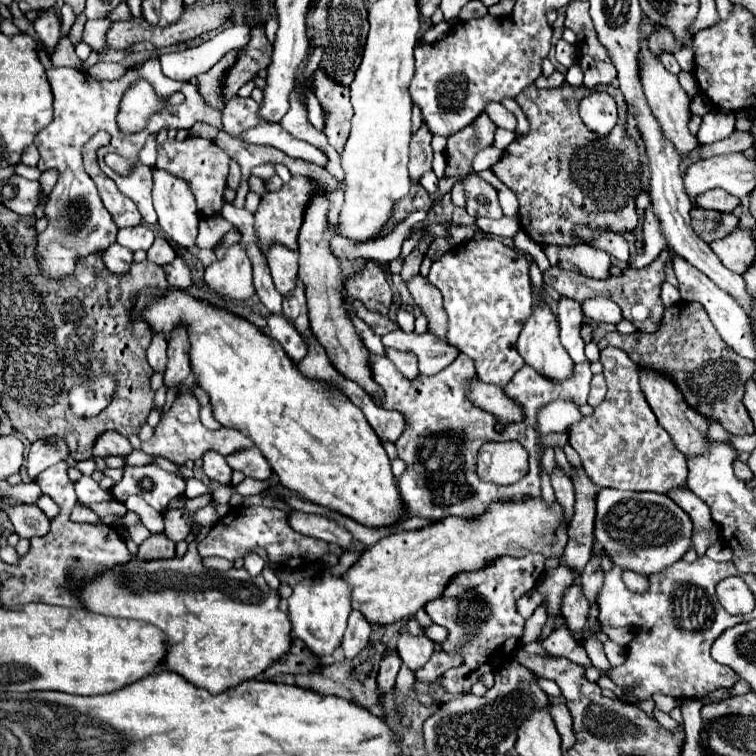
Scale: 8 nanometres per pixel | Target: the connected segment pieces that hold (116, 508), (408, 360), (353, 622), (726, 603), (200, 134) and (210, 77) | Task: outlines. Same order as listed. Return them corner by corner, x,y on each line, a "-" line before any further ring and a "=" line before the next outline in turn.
101,502
95,506
89,506
97,516
105,518
105,516
125,516
129,510
125,508
123,502
=
387,350
387,358
409,378
415,378
417,370
417,356
415,354
403,354
397,350
=
353,610
349,616
347,632
343,636
343,644
341,644
341,648
345,650
345,656
353,660
369,644
369,636
371,636
371,624
367,624
367,620
363,620
363,616
359,616
359,612
=
739,576
723,578
717,584
715,592
717,592
719,604
731,616
741,616
741,614
747,614
747,612
751,612
755,608
755,598
749,592
747,584
=
197,122
191,130
189,130
189,138
209,138
209,140
213,140
215,136
217,136
217,128
215,126
209,126
209,124
205,124
205,122
=
239,50
227,52
227,56
223,56
213,68
209,68
207,72
197,76
199,94
203,96
203,100
207,100
207,104
211,108
217,108
221,112
223,112
225,104
227,104
227,100
223,96
223,80
227,76
227,70
235,64
237,56
239,56

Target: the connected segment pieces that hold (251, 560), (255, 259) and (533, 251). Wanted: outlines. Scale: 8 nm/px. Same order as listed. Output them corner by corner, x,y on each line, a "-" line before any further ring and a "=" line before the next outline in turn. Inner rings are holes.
251,554
251,556
247,556
247,560
245,560
245,570
247,570
251,576
259,576
261,570
263,570
263,566
265,566
265,560
263,560
261,556
257,556
257,554
=
251,242
247,246
247,256
249,256
251,264
253,264
255,290
257,290
259,298
261,298
261,302
269,308
269,312
283,316
283,308
281,308
283,296
279,296
279,292
273,286
273,280
271,280
271,274
269,274
269,266
265,262
265,254
259,250
259,246
255,242
=
519,230
519,232
515,234
513,242
515,242
515,248
517,248
519,252
527,252
527,254
537,262
537,266
539,266
541,272
549,268
549,264
547,264
549,260
547,260
547,256
543,254
541,246
539,246
539,244
537,244
525,230

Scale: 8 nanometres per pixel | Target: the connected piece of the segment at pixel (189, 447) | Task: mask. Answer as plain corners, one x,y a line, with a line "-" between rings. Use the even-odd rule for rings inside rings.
179,392
171,410
161,418
161,422
157,424
153,436
143,442
143,452
147,454
157,454
157,456
165,456
175,464
185,464
188,460
196,461
201,459
203,452
215,450
222,456
231,454
235,450
243,450
255,446
251,444
251,440
247,440
247,436
243,436
237,430
229,430
229,428
221,428
221,430
209,430
203,428
203,424
199,422
199,402
191,392

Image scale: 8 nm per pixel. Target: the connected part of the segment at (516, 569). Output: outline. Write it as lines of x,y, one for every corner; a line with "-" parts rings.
527,554
523,558
495,558
477,572
461,572
459,576
453,576
443,594
425,604
429,618
449,630
445,652
459,652
465,658
461,666
443,674
441,684
447,692
469,692
473,682
477,682
483,672
493,670
499,662
513,656
515,644
521,638
525,624
523,616
517,612
515,602
541,580
545,572
543,562
543,554

